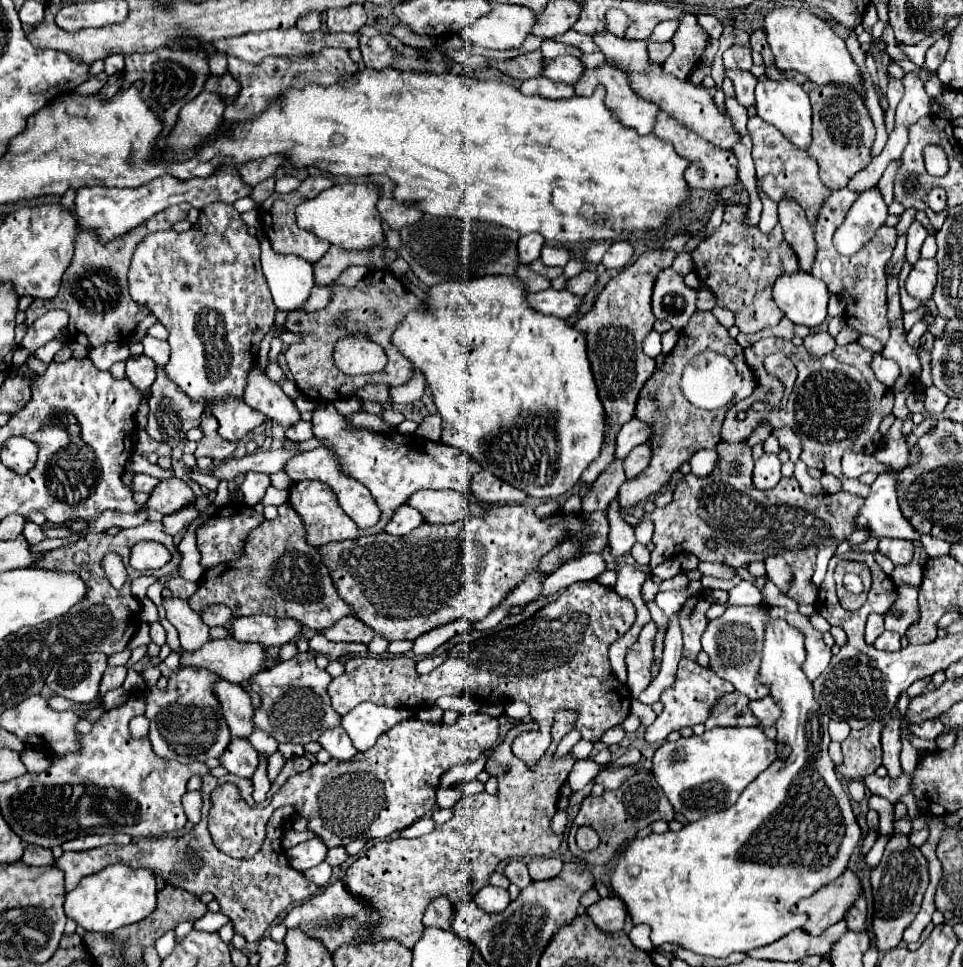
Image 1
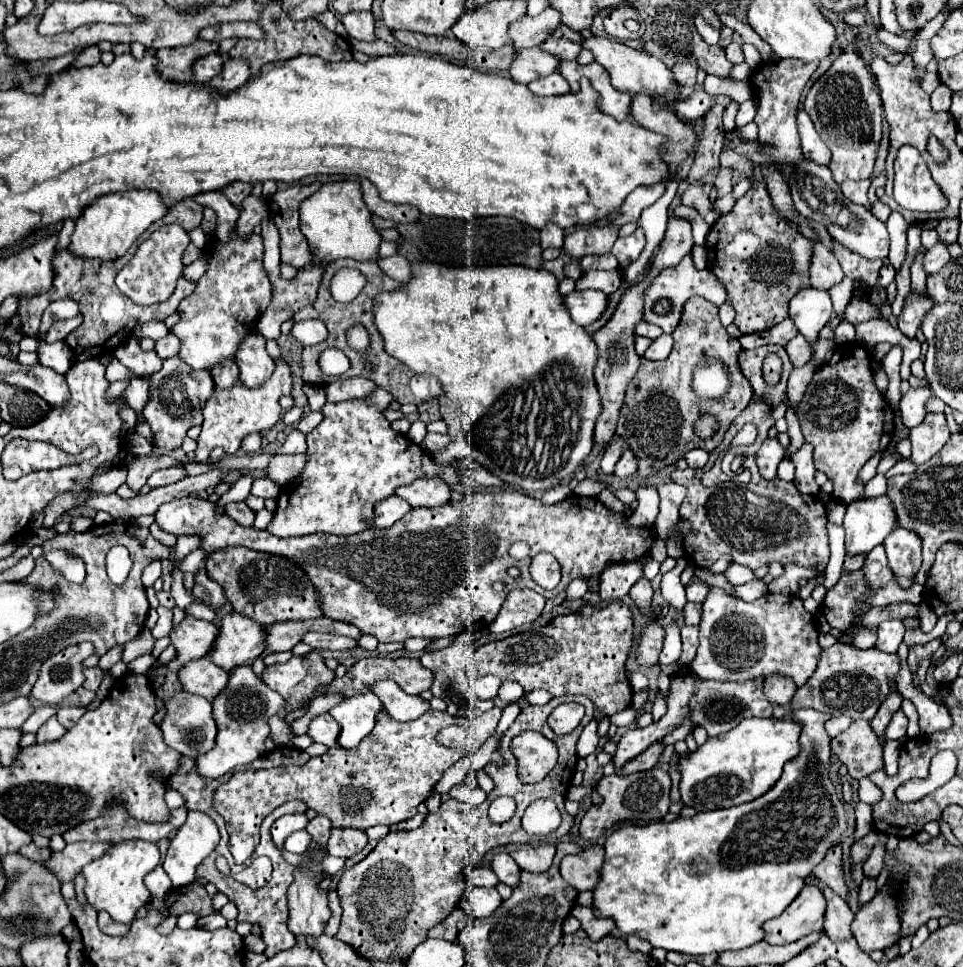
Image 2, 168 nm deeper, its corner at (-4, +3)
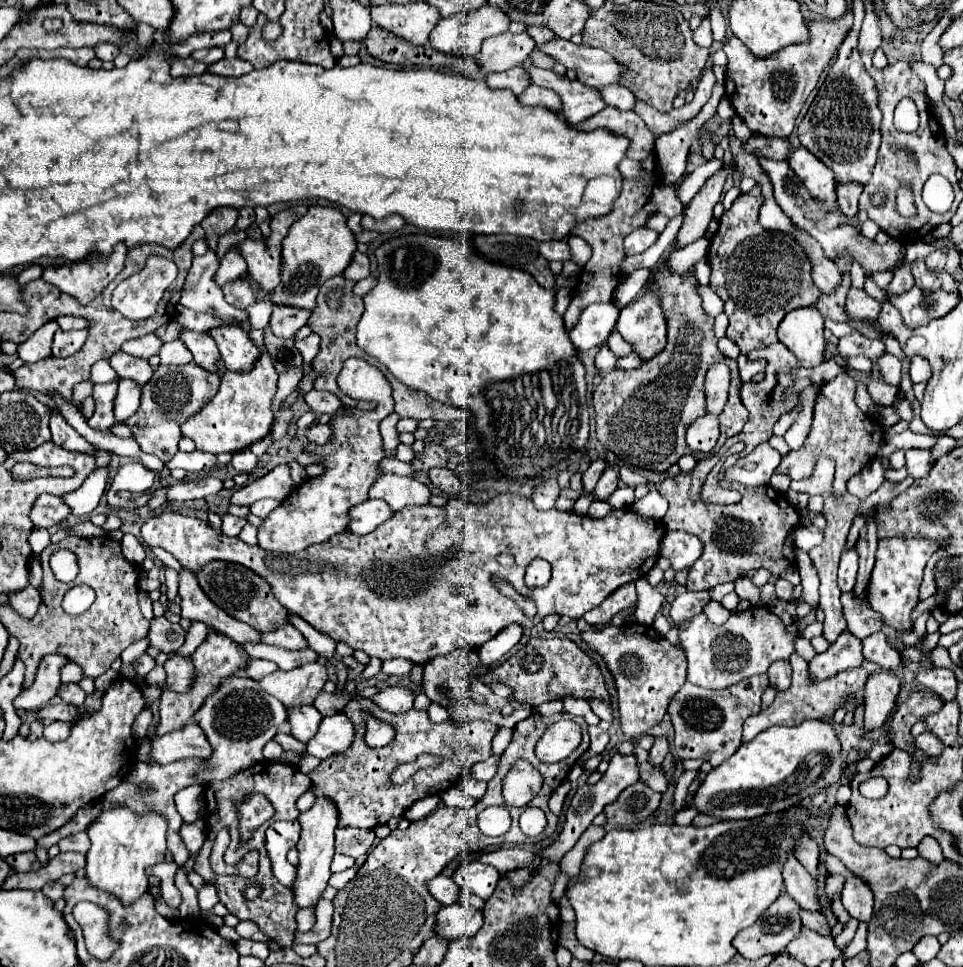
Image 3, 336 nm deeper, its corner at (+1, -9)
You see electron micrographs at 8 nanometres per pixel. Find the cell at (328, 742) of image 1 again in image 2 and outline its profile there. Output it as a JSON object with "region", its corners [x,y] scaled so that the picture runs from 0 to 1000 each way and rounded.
{"region":[[[334,737],[330,741],[326,741],[320,750],[320,760],[324,762],[324,766],[328,768],[336,768],[339,772],[347,772],[349,764],[351,764],[353,752],[351,748],[345,744],[343,737]]]}

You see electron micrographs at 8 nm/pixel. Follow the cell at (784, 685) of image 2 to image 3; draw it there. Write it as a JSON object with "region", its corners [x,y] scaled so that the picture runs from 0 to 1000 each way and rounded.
{"region":[[[803,686],[796,694],[799,708],[807,715],[815,715],[821,710],[821,688],[819,686]]]}

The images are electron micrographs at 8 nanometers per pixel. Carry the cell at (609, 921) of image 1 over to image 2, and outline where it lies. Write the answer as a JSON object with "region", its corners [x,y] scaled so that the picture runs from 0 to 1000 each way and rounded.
{"region":[[[596,936],[596,938],[594,938],[594,946],[602,952],[604,961],[609,963],[609,967],[611,967],[615,973],[623,973],[625,969],[629,969],[629,967],[638,961],[636,950],[619,950],[617,944],[615,944],[615,938]]]}

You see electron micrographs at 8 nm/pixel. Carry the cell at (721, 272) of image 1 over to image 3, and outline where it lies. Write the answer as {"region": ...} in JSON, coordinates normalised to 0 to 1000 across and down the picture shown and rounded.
{"region":[[[782,193],[776,202],[767,202],[761,214],[753,218],[751,224],[747,226],[747,237],[738,245],[736,262],[734,262],[736,276],[738,276],[736,297],[753,313],[753,324],[757,326],[755,349],[767,357],[772,367],[776,367],[782,361],[790,361],[805,355],[807,336],[811,334],[811,330],[823,320],[844,315],[853,303],[842,289],[842,272],[834,262],[834,257],[830,255],[830,251],[826,251],[826,247],[821,247],[819,243],[796,241],[792,235],[788,235],[786,222],[788,222],[790,210],[792,210],[792,202],[788,193]]]}

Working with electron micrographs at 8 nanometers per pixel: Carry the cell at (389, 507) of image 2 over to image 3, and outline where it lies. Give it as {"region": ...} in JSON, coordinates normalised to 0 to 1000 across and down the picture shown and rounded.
{"region":[[[381,516],[381,520],[364,526],[364,545],[360,547],[369,553],[383,553],[406,535],[408,528],[402,520],[398,520],[396,516]]]}

